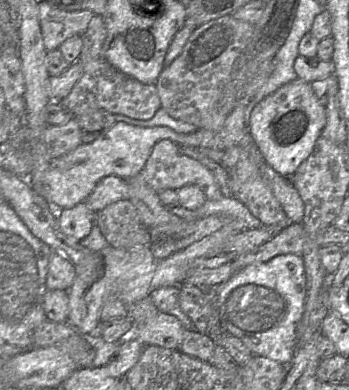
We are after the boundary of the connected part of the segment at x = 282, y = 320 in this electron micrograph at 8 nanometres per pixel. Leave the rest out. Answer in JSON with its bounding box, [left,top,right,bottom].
[215,254,306,365]

